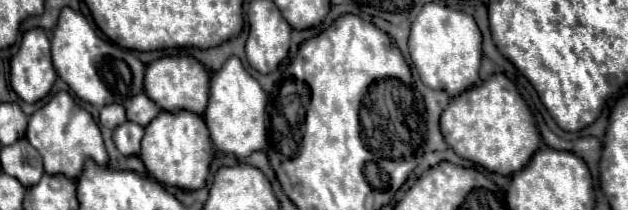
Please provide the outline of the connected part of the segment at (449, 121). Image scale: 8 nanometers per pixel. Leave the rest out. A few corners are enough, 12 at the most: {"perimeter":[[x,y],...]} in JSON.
{"perimeter":[[503,73],[453,97],[441,133],[499,175],[541,143]]}

